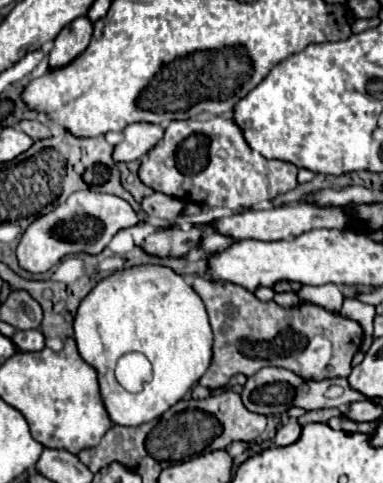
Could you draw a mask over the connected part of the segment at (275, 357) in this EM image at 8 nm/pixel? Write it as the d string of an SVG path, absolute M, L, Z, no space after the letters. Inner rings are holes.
M195 276L193 290L201 296L209 314L209 322L213 326L213 362L209 370L203 374L203 378L199 380L201 386L215 390L225 386L231 380L231 376L235 376L237 372L245 376L253 376L263 366L281 366L299 374L301 370L299 354L307 348L307 342L313 336L323 336L333 346L331 368L325 366L323 374L327 378L349 376L351 358L359 350L363 338L363 330L357 322L327 312L325 308L313 304L281 308L273 300L261 302L255 294L243 290L241 286L211 282L209 278L203 276Z

